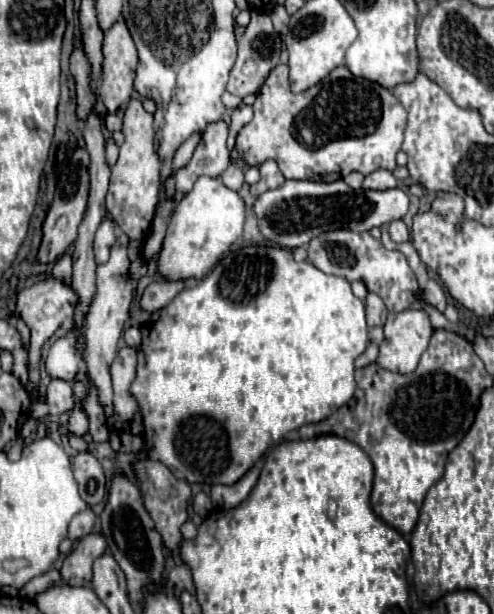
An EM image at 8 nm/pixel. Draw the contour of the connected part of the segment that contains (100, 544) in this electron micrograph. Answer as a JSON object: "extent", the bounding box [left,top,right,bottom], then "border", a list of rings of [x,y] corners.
{"extent":[60,534,106,586],"border":[[[102,534],[84,536],[76,548],[64,558],[60,568],[60,576],[64,584],[70,586],[88,586],[92,580],[92,564],[106,550],[106,542]]]}

